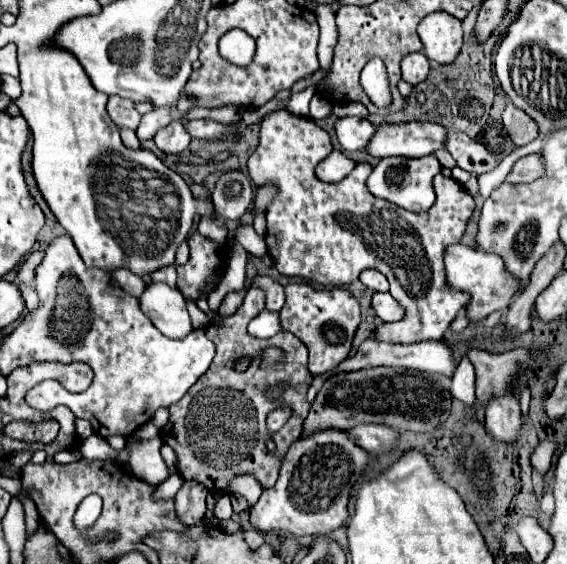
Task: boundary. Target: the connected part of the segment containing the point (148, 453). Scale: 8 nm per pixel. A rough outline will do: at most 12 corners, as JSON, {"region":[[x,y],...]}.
{"region":[[159,436],[135,442],[129,458],[133,474],[155,486],[171,476],[159,452]]}

